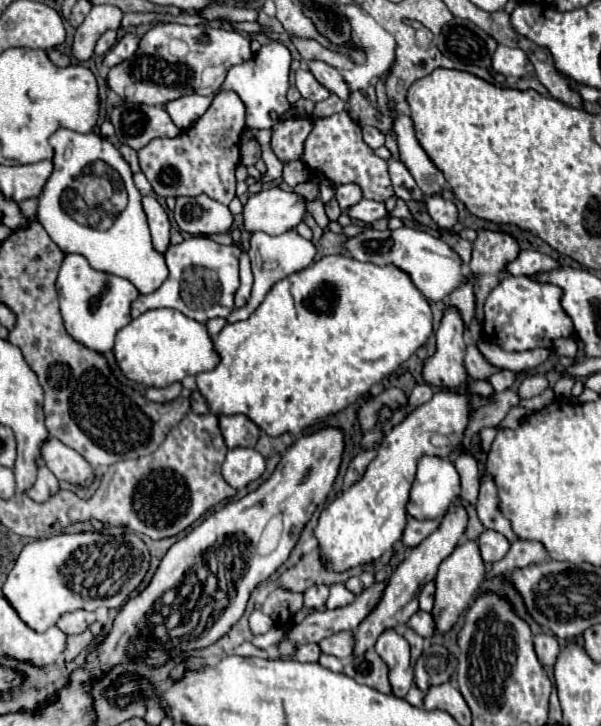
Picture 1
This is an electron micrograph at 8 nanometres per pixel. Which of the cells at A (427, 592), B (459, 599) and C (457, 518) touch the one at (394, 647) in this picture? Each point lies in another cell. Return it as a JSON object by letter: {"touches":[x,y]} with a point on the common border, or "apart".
{"A":"apart","B":"apart","C":{"touches":[381,633]}}

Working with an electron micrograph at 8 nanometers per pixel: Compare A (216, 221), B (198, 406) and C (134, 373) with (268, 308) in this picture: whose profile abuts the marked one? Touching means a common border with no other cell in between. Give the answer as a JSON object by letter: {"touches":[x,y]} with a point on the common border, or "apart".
{"A":"apart","B":{"touches":[205,399]},"C":{"touches":[217,362]}}

